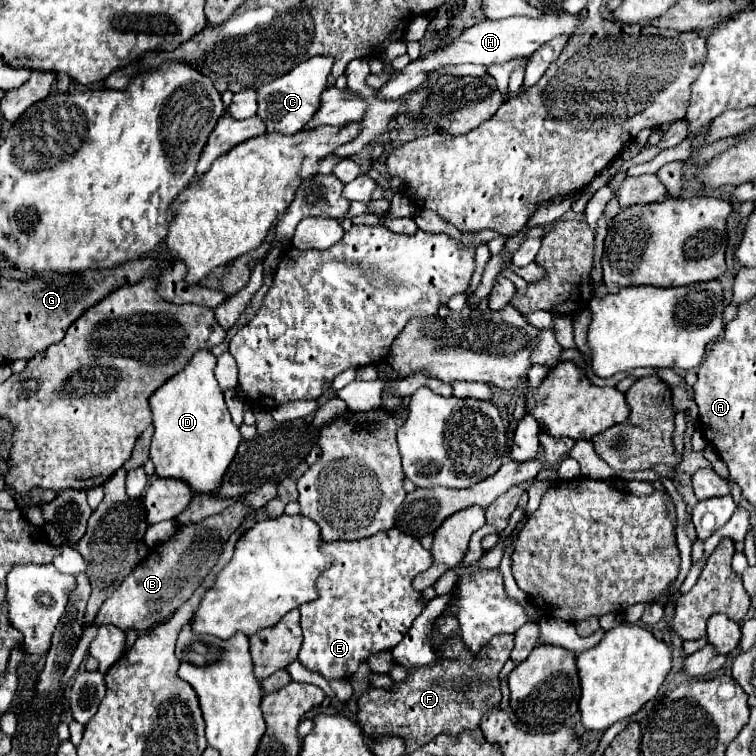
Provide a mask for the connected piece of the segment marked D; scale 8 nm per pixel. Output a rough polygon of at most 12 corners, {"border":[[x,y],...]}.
{"border":[[209,350],[149,398],[155,474],[219,488],[241,442]]}

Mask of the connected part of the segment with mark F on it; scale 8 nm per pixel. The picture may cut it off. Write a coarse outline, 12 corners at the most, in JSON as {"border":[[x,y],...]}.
{"border":[[513,636],[477,656],[459,638],[431,668],[359,700],[367,738],[477,730],[499,706]]}

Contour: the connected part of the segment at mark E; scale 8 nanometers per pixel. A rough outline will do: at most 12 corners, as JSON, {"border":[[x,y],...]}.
{"border":[[399,528],[323,542],[297,660],[325,680],[393,650],[433,556]]}

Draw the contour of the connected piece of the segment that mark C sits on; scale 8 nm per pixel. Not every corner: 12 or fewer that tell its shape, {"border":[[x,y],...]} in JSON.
{"border":[[333,56],[257,90],[271,132],[297,134],[321,108]]}

